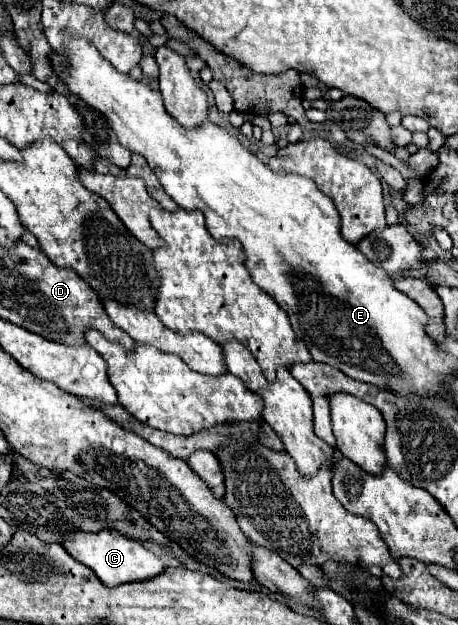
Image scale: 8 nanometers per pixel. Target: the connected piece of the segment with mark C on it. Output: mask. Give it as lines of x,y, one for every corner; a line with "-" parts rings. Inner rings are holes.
77,530
77,532
73,532
73,536
65,536
65,540
61,544
75,560
89,566
105,586
147,580
147,578
153,578
165,570
165,566
161,564
161,560
153,552
145,550
139,542
133,542
131,538
121,536
119,532
109,532
109,530
81,532
81,530

